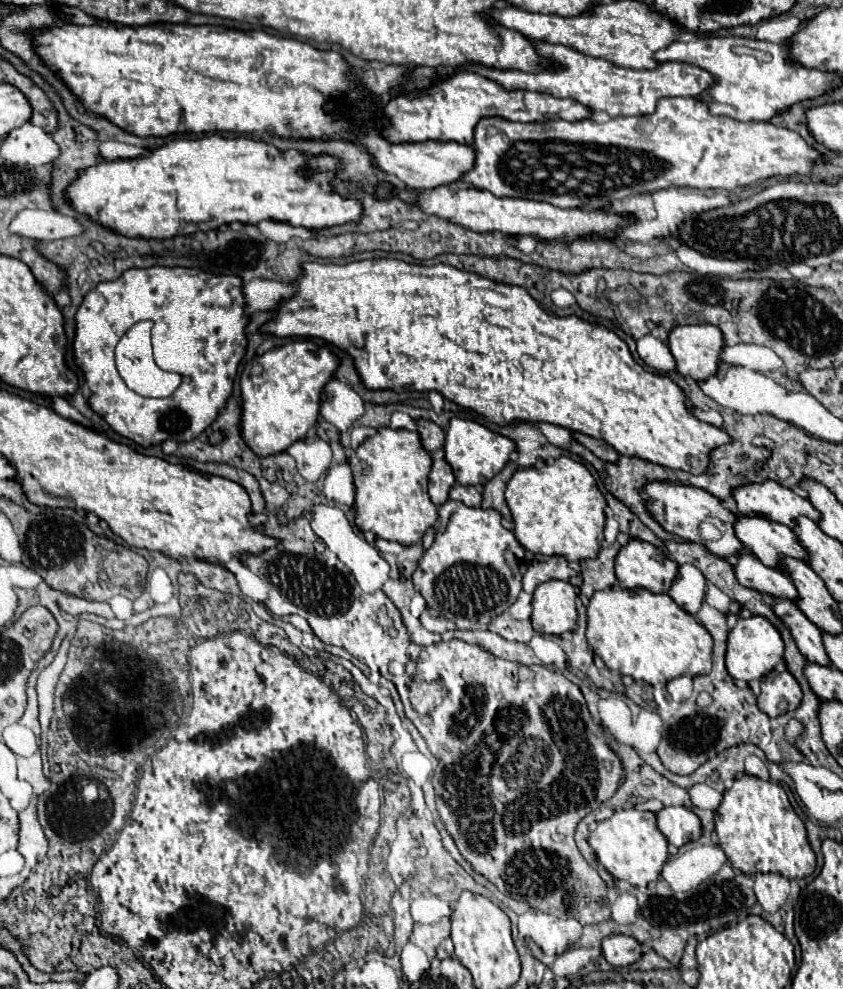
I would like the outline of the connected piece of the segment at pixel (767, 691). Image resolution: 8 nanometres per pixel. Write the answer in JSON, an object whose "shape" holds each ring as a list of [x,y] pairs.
{"shape":[[[771,671],[761,681],[761,695],[757,697],[759,709],[765,711],[769,717],[777,717],[781,713],[797,709],[801,703],[801,687],[791,677],[791,673],[785,671]]]}

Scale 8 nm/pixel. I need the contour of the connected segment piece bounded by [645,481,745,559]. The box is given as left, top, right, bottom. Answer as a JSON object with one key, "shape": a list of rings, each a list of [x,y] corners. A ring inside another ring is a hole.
{"shape":[[[649,483],[645,485],[645,491],[649,495],[647,499],[647,509],[651,515],[669,531],[685,541],[701,541],[713,555],[721,559],[731,559],[737,557],[739,553],[745,553],[743,543],[735,537],[735,513],[725,509],[717,497],[711,497],[705,489],[699,487],[687,487],[687,485],[677,485],[677,483]],[[701,527],[713,527],[711,533],[703,535]]]}

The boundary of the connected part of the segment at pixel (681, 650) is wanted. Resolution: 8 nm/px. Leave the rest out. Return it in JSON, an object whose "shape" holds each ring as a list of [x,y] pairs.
{"shape":[[[611,587],[593,593],[587,605],[587,641],[593,653],[599,655],[611,671],[619,671],[621,675],[629,675],[633,679],[643,679],[651,685],[667,683],[679,675],[693,677],[711,671],[713,639],[707,633],[707,629],[703,629],[703,625],[699,625],[691,613],[675,605],[675,601],[667,593],[651,593],[643,587]]]}

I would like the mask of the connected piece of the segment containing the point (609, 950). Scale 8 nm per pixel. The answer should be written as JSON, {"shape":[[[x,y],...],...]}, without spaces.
{"shape":[[[611,935],[603,939],[603,955],[613,967],[627,967],[641,959],[641,945],[627,935]]]}

